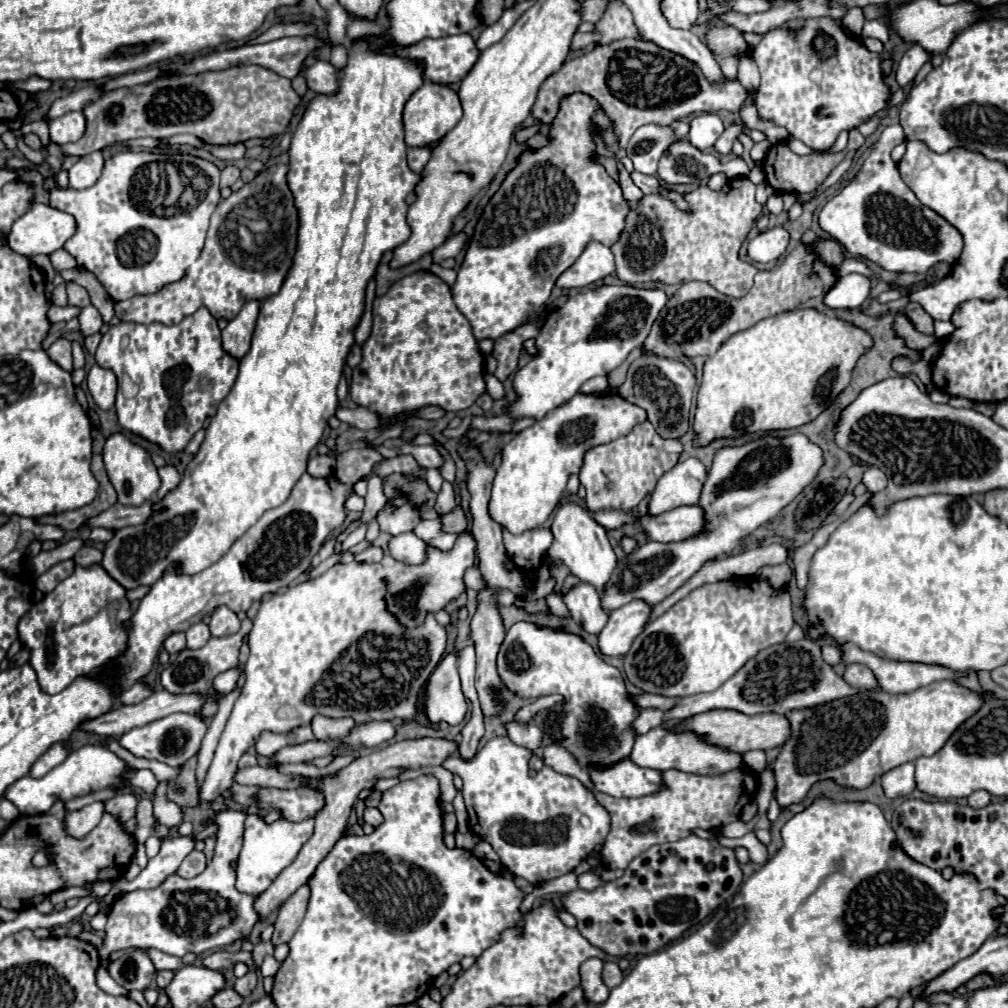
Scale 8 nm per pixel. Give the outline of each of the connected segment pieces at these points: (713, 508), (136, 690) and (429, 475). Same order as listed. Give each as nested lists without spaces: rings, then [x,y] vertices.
[[[802,433],[784,439],[766,435],[744,447],[720,449],[700,497],[700,505],[706,511],[706,531],[678,543],[644,543],[636,553],[618,561],[610,581],[600,593],[602,609],[610,613],[634,599],[642,599],[654,607],[686,583],[706,559],[730,553],[742,537],[776,517],[816,477],[820,467],[822,449],[810,443]]]
[[[138,681],[138,683],[134,683],[130,689],[126,689],[122,695],[120,695],[120,703],[124,703],[124,705],[132,705],[132,703],[140,703],[142,699],[146,699],[146,697],[150,697],[154,691],[146,685],[146,683],[142,683],[142,681]]]
[[[428,469],[426,471],[426,483],[430,485],[433,492],[439,493],[442,483],[444,483],[444,477],[440,475],[440,469]]]

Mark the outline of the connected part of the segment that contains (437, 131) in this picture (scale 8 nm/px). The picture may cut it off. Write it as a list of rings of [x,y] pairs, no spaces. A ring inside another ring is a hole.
[[[426,81],[406,103],[404,107],[404,131],[408,147],[428,147],[440,141],[458,121],[462,119],[462,105],[448,85]]]

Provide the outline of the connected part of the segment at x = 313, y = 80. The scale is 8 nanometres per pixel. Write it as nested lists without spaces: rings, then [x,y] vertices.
[[[316,61],[306,69],[306,83],[318,95],[336,95],[340,89],[338,69],[326,61]]]

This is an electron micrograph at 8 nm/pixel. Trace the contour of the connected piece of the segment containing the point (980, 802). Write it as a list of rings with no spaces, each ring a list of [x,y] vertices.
[[[976,791],[976,793],[972,793],[972,795],[968,797],[968,805],[974,807],[974,809],[982,809],[982,807],[986,807],[990,801],[992,801],[992,797],[990,797],[988,791]]]

